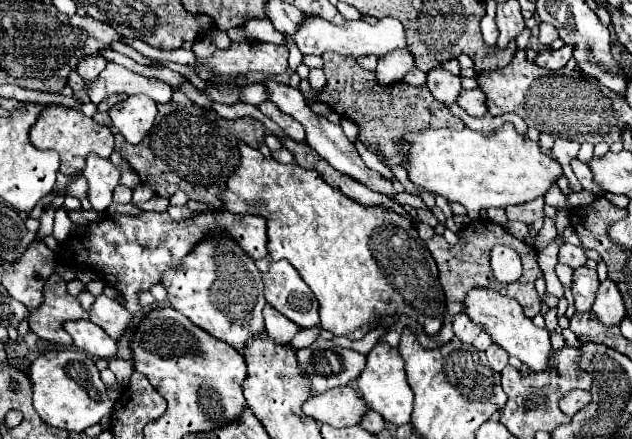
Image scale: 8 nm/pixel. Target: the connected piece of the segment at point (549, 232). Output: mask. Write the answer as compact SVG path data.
M545 219L545 225L543 225L543 229L541 229L541 231L537 233L537 237L535 237L537 249L545 249L547 245L551 245L551 243L555 241L555 237L557 237L557 229L553 227L553 221Z

